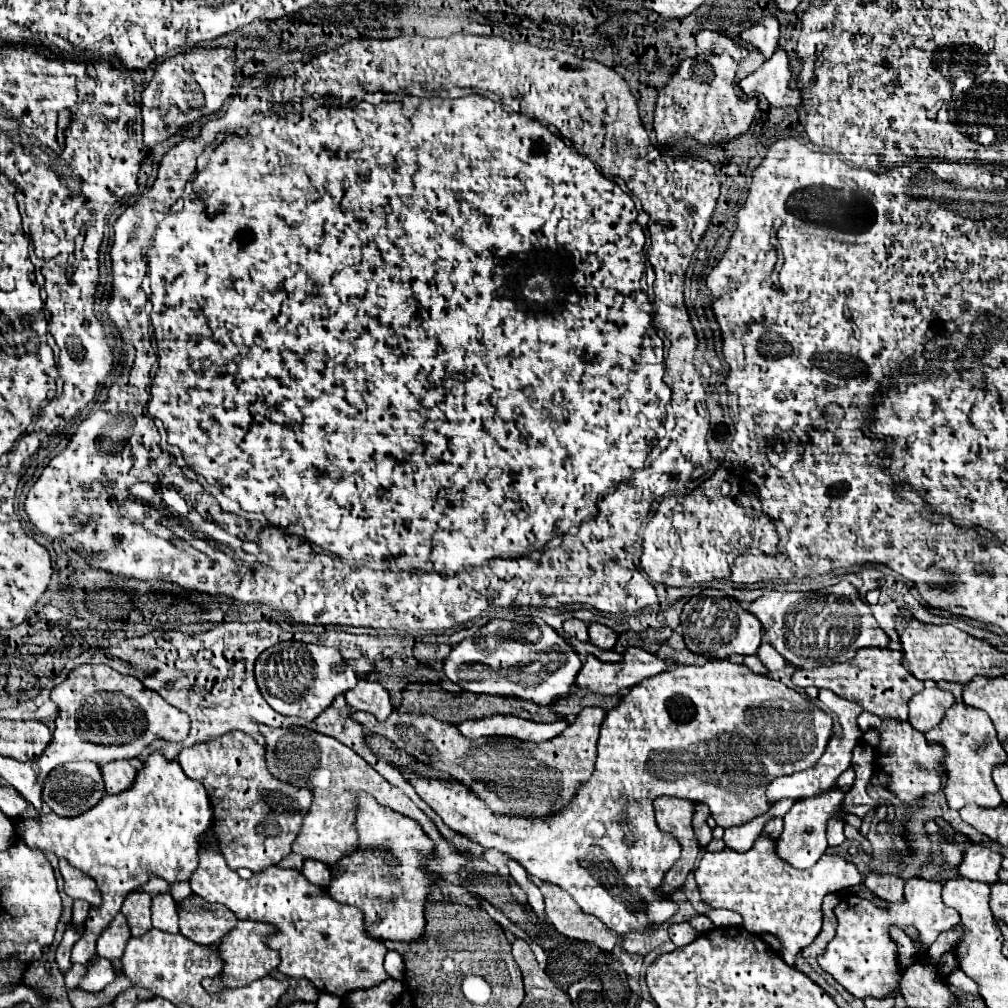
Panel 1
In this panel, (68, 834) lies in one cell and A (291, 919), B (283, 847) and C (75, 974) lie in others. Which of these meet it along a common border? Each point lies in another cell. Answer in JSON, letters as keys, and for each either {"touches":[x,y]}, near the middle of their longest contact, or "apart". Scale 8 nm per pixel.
{"A":{"touches":[197,864]},"B":{"touches":[202,785]},"C":{"touches":[85,971]}}

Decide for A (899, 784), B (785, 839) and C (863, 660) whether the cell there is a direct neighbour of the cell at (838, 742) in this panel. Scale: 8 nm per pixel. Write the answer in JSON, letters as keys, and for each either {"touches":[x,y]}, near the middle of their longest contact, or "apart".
{"A":{"touches":[858,724]},"B":{"touches":[816,794]},"C":{"touches":[842,697]}}

